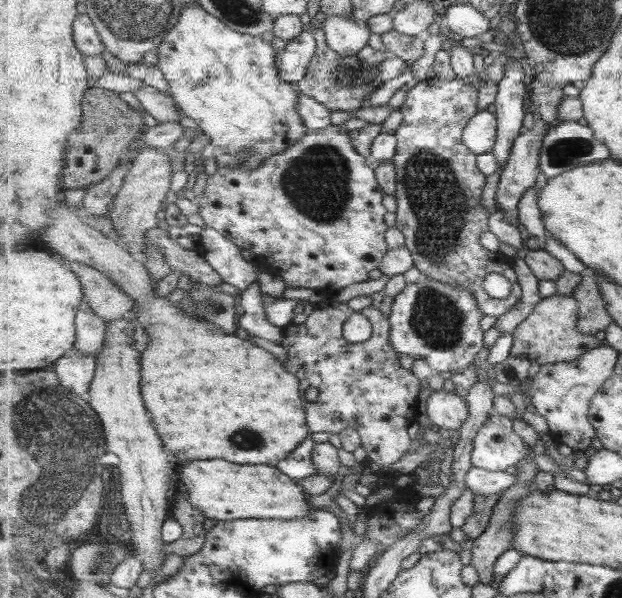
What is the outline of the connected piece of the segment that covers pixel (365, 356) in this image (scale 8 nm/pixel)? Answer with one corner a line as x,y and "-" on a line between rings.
336,300
327,306
319,307
305,324
295,326
293,323
293,326
283,327
283,340
280,345
287,349
284,365
287,366
287,371
299,377
302,394
313,387
319,390
317,400
306,403
306,419
311,433
329,432
338,435
347,428
354,428
361,435
362,446
369,453
369,462
384,467
391,466
413,448
413,440
407,430
410,423
417,420
417,396
421,394
421,380
412,371
401,367
399,352
390,341
390,318
385,318
377,307
370,306
361,311
363,316
369,318
374,328
374,333
367,342
355,344
344,337
345,323
355,313
348,303

